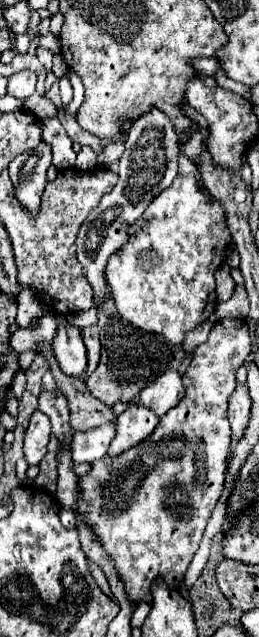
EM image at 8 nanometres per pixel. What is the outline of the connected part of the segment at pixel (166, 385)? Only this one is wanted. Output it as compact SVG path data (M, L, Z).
M164 372L156 378L154 384L144 388L140 396L136 396L134 404L150 408L158 418L162 418L170 408L174 408L184 396L184 386L178 372Z

